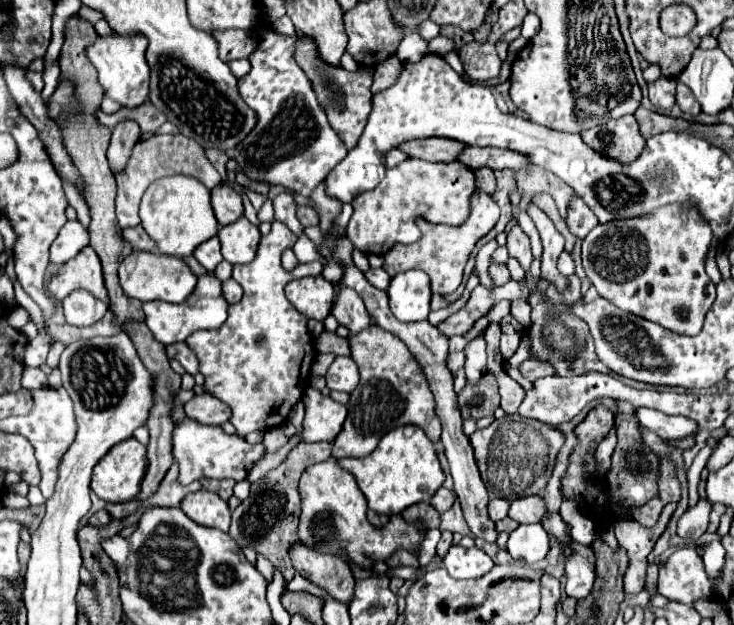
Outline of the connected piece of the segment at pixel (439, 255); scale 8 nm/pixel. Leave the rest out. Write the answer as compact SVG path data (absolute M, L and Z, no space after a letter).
M477 191L475 197L471 197L471 217L459 227L459 229L447 229L447 225L423 225L423 237L421 241L413 245L395 245L387 255L383 269L393 277L397 273L409 271L409 269L421 269L431 277L431 289L439 295L451 295L463 281L463 269L465 263L475 249L477 241L483 239L499 221L499 205L483 191Z

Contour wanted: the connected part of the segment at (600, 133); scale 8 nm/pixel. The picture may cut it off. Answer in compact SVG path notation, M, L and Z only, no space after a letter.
M633 115L611 119L605 125L587 129L581 137L595 153L623 165L633 163L645 147L645 139L639 133L639 125Z

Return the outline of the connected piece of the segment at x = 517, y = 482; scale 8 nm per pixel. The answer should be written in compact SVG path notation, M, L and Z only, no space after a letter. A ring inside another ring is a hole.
M517 413L495 419L489 427L475 431L469 439L489 495L507 501L537 495L541 489L545 489L555 461L551 449L559 449L563 445L563 435L555 427L519 417Z

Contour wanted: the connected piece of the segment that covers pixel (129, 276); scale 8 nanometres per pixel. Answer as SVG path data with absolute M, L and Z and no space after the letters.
M133 251L119 265L119 283L127 297L139 299L143 303L155 301L155 299L169 301L169 303L183 303L187 299L187 295L195 289L197 277L189 269L189 265L179 257L155 255L155 253L147 253L147 251Z

